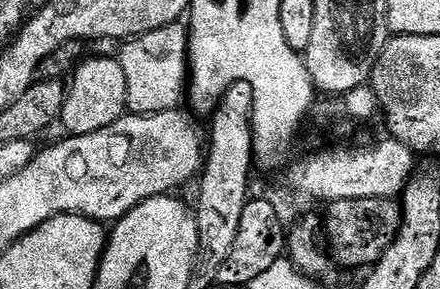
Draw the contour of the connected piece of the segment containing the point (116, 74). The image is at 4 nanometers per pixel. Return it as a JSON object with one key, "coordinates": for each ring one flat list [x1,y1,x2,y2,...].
{"coordinates":[[96,56,85,59,76,67,70,77,64,98,62,125,64,132,81,136,90,134,94,130,102,130,110,126,122,115,128,107,126,98,126,74,122,70,119,59,108,56]]}

